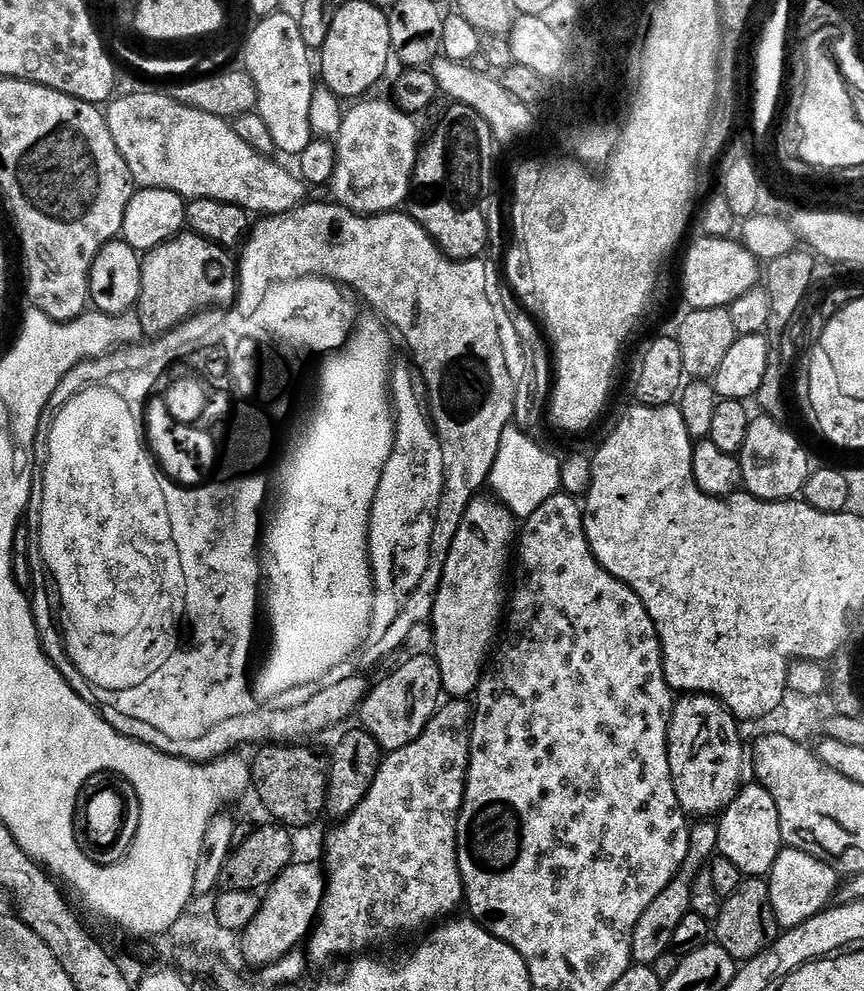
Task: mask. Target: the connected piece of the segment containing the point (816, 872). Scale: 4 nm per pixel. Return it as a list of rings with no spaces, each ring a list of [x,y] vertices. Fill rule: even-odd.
[[[785,847],[781,850],[768,880],[768,897],[777,925],[781,929],[791,930],[827,909],[833,903],[838,887],[836,872],[833,865],[800,852],[797,848]]]

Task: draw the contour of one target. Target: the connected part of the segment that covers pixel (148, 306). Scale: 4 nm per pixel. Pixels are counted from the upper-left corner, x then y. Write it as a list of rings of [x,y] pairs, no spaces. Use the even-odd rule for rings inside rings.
[[[177,234],[166,243],[143,253],[138,276],[138,311],[145,337],[159,337],[216,304],[220,283],[224,280],[224,256],[225,249],[219,244],[191,234]]]

